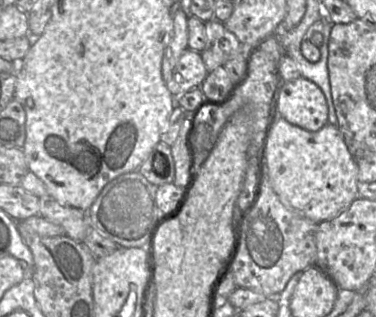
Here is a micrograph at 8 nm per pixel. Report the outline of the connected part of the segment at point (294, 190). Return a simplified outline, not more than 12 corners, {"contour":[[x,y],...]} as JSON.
{"contour":[[275,115],[263,164],[281,202],[315,223],[359,198],[336,125]]}

